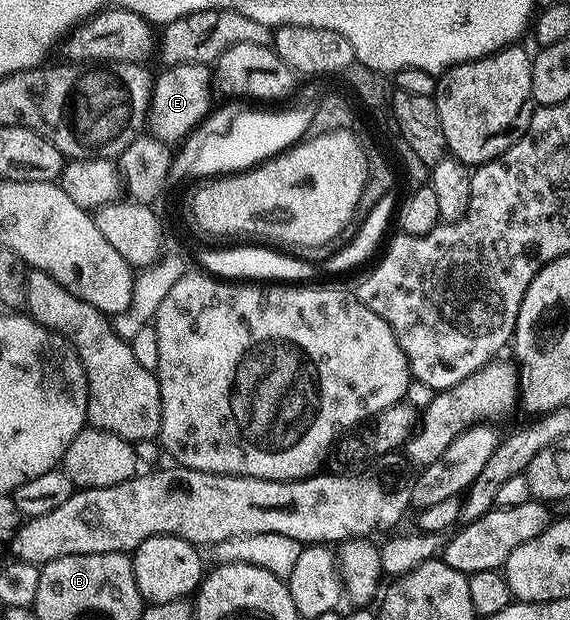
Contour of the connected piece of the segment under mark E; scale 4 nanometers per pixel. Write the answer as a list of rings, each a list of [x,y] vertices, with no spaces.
[[[175,63],[166,66],[164,70],[165,72],[161,76],[158,74],[153,81],[147,127],[159,141],[180,145],[210,114],[214,106],[215,79],[210,68],[204,63]]]

